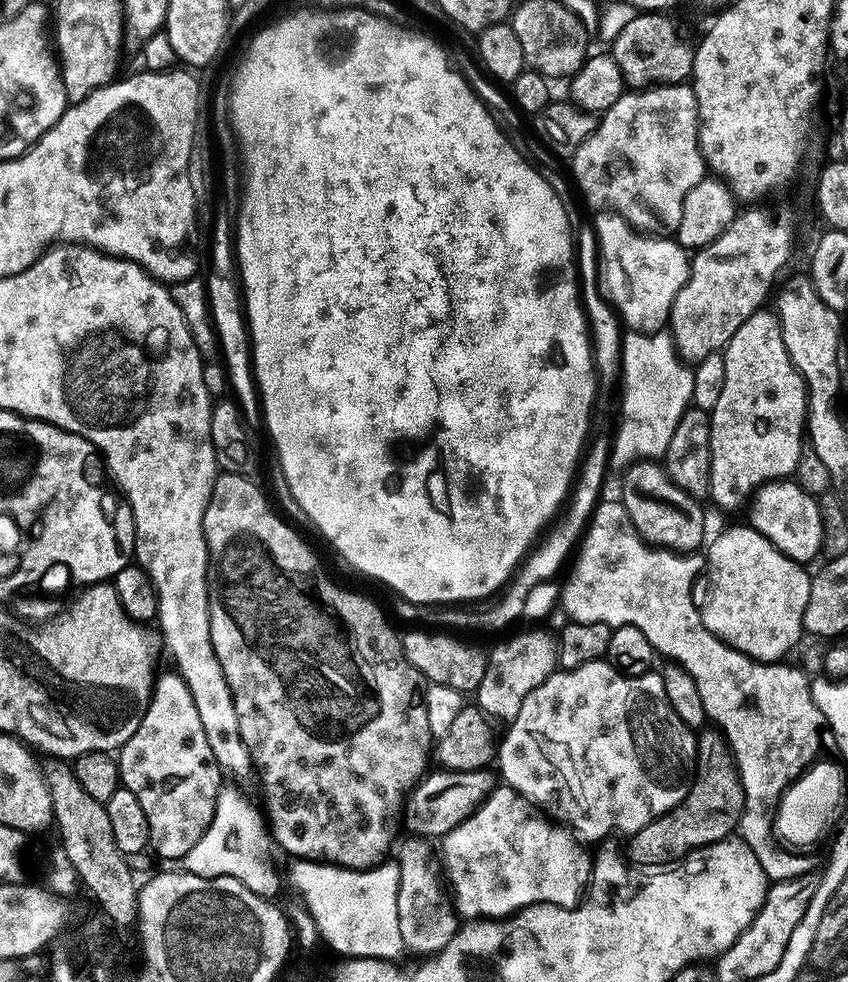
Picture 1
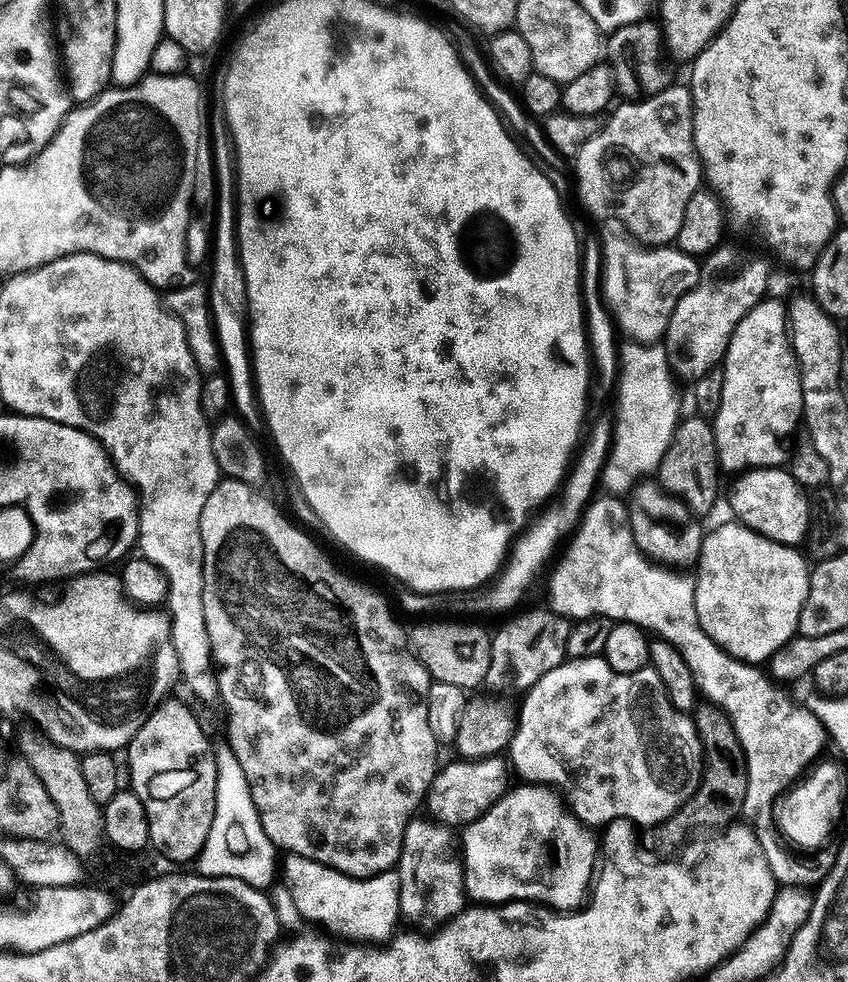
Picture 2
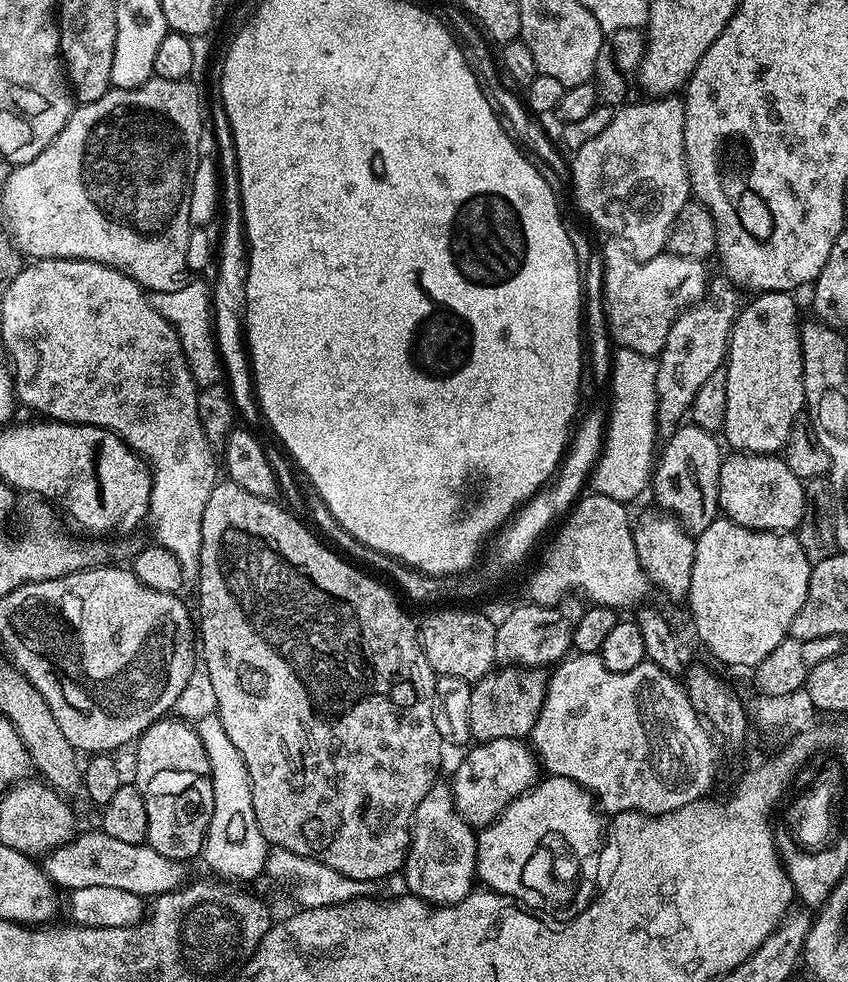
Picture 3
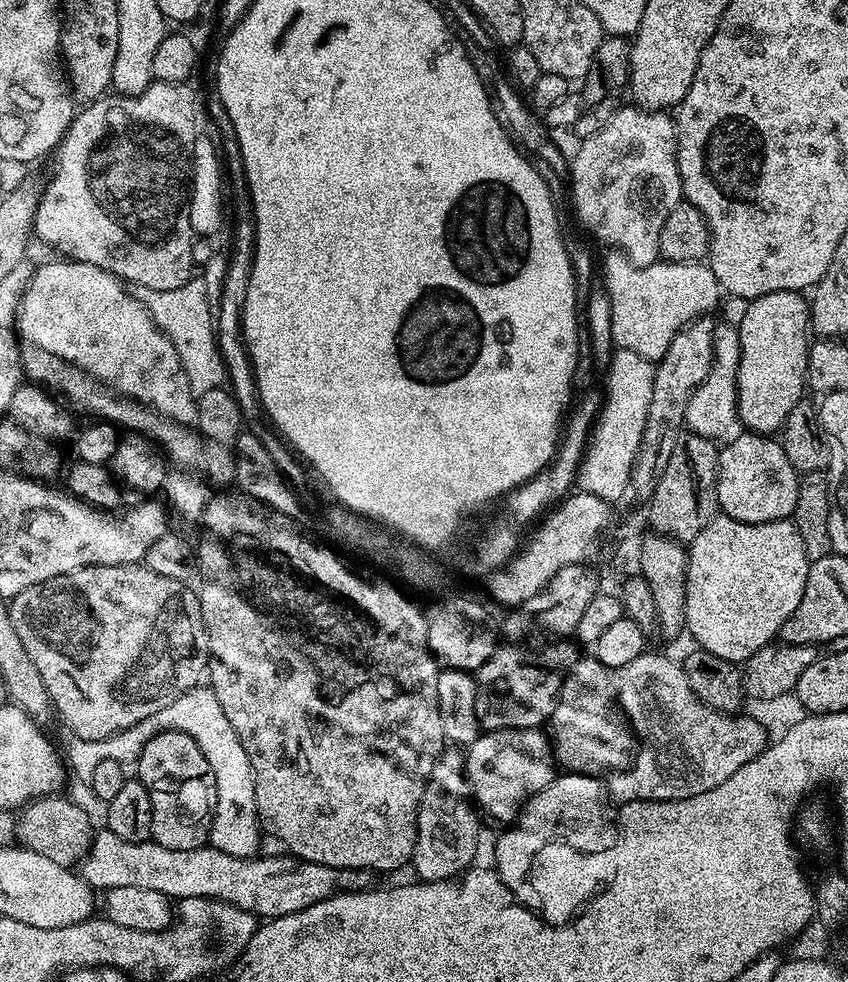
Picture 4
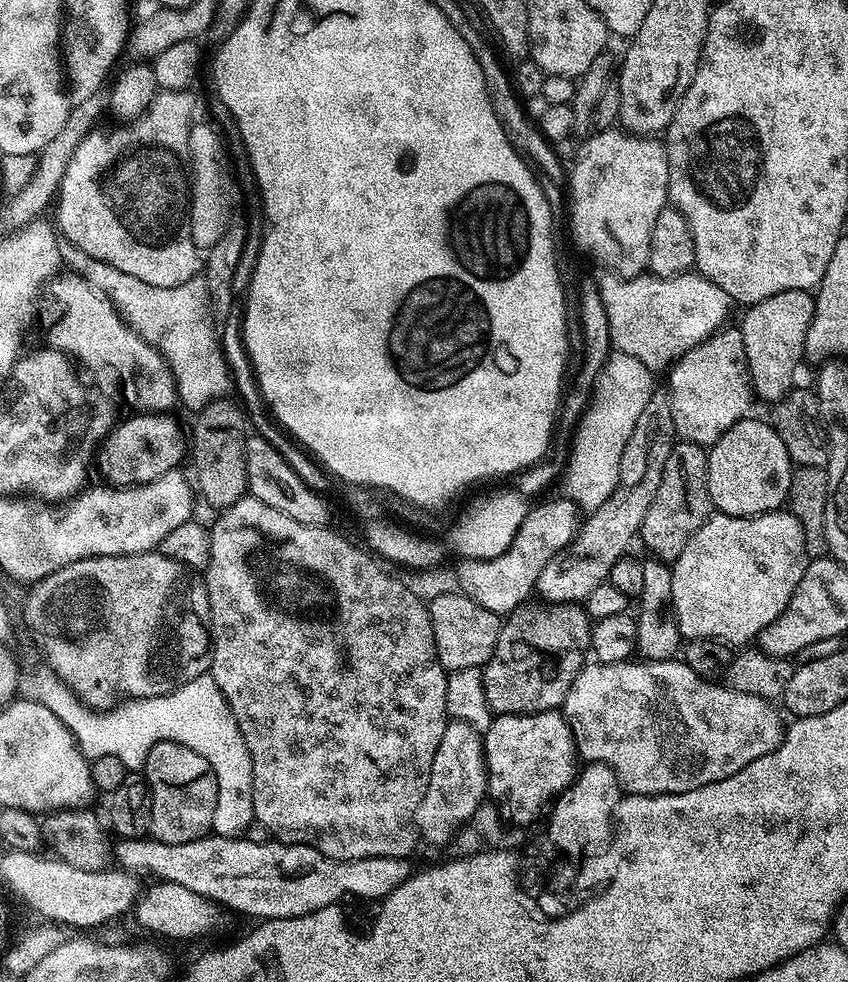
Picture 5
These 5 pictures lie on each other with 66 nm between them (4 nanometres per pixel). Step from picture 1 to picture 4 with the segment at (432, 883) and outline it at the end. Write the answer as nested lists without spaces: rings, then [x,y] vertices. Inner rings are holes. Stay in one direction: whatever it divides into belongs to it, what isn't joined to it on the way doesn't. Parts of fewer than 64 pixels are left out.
[[[451,750],[441,752],[422,794],[416,815],[416,845],[410,861],[410,868],[420,875],[417,877],[421,881],[452,880],[473,867],[475,860],[472,859],[480,844],[480,824],[476,821],[477,809],[470,795],[465,761],[461,753],[459,756]]]

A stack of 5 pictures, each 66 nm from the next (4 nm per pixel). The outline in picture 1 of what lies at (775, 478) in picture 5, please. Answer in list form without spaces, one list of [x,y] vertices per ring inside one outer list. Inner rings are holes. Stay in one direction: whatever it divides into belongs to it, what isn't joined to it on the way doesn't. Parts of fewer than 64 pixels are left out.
[[[781,478],[779,480],[767,481],[755,489],[751,493],[750,502],[752,505],[748,508],[747,523],[754,530],[758,530],[758,534],[762,534],[775,548],[782,550],[782,554],[786,554],[792,560],[797,560],[799,564],[807,565],[808,560],[812,560],[815,556],[821,555],[820,547],[824,541],[824,531],[822,530],[822,518],[820,517],[820,506],[817,497],[810,496],[803,492],[797,486],[795,479]]]

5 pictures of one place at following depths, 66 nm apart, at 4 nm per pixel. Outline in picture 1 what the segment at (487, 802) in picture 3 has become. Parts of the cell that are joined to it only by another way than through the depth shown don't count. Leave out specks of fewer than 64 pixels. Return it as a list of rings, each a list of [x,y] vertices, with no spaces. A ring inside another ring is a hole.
[[[447,770],[429,771],[424,779],[413,789],[412,795],[407,799],[404,811],[402,813],[402,824],[409,829],[407,830],[412,834],[421,834],[426,838],[443,838],[447,832],[454,830],[462,822],[466,822],[476,809],[483,804],[484,800],[493,792],[497,787],[498,780],[495,775],[491,776],[491,771],[481,770],[479,772],[449,772]]]

